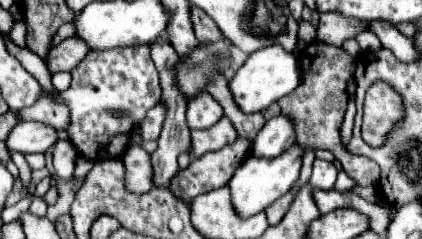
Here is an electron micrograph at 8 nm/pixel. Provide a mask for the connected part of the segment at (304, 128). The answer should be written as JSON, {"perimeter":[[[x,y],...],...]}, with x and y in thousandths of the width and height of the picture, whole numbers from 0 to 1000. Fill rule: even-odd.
{"perimeter":[[[735,180],[720,213],[706,222],[711,272],[720,272],[720,331],[701,381],[668,406],[659,439],[673,481],[687,481],[701,515],[701,573],[711,607],[730,607],[739,623],[777,623],[810,682],[810,707],[834,741],[848,774],[872,782],[896,766],[891,682],[872,657],[834,649],[815,623],[806,582],[806,531],[820,473],[825,389],[820,347],[839,314],[839,238],[829,238],[810,197],[777,197],[773,180]]]}

